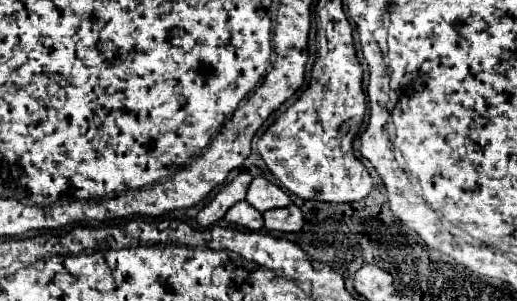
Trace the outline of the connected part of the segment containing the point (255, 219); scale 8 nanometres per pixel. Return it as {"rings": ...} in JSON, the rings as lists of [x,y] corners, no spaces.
{"rings":[[[237,202],[231,206],[225,214],[225,220],[233,226],[245,228],[245,230],[261,230],[263,228],[263,214],[255,210],[249,202]]]}

